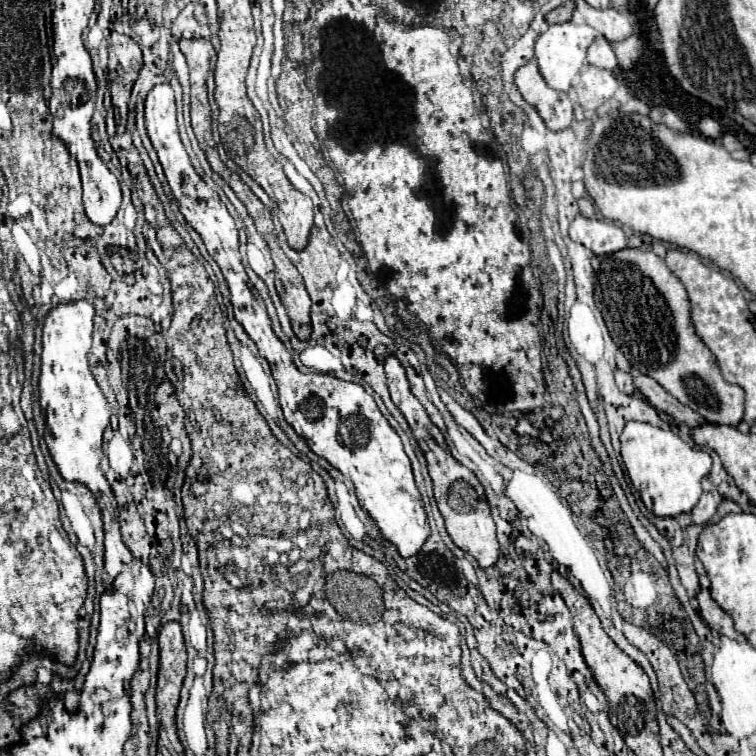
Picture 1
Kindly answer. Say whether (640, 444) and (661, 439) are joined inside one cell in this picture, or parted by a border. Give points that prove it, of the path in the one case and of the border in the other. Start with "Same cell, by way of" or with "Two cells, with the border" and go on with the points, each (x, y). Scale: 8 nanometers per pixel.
Same cell, by way of (651, 442)

